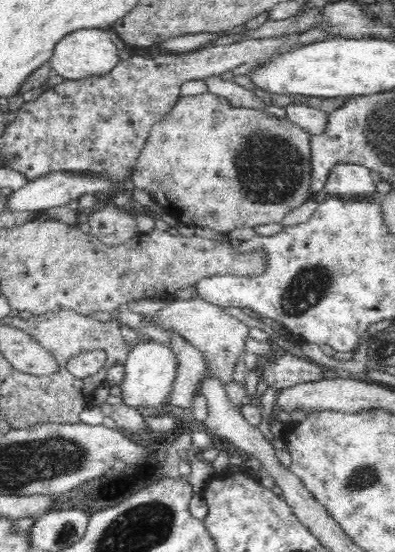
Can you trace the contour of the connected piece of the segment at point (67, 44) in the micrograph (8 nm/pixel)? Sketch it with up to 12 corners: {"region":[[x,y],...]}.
{"region":[[81,28],[49,63],[67,80],[108,74],[120,62],[112,32]]}

